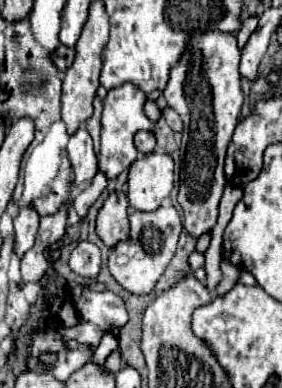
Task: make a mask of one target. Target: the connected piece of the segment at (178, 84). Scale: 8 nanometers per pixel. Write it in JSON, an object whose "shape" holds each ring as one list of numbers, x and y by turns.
{"shape":[[206,30,200,38,190,38,178,64,170,70,164,98,174,108,182,122,182,144,180,144,180,190,178,202,184,212,184,228,192,236,210,232,218,218,218,202,226,186,224,160,238,124,244,92,240,86,240,48,236,32]]}

